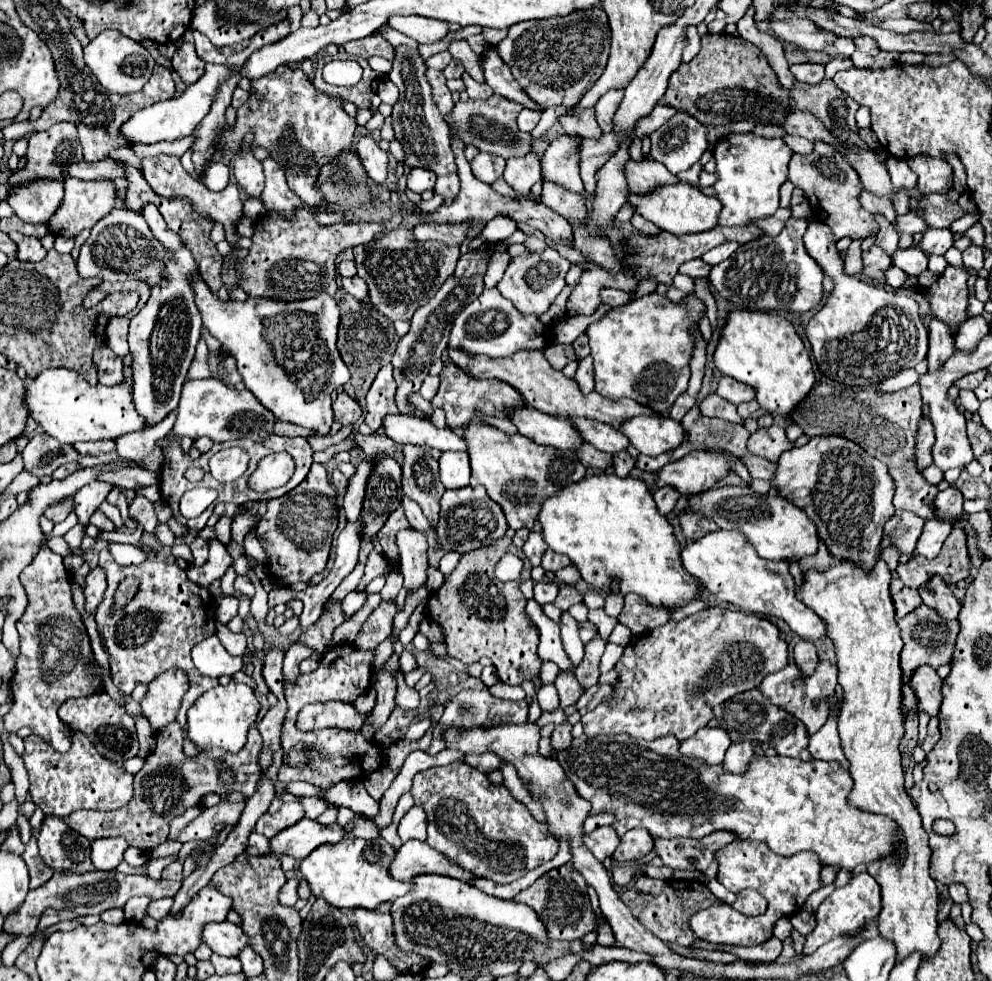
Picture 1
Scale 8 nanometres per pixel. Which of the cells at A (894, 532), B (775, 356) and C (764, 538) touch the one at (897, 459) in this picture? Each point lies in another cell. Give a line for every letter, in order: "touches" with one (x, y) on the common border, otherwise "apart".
A: touches (912, 512)
B: touches (800, 402)
C: apart

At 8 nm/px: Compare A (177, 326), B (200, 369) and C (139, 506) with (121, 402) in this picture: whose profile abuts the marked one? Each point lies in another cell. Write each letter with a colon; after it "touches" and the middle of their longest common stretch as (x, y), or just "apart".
A: touches (134, 403)
B: apart
C: apart

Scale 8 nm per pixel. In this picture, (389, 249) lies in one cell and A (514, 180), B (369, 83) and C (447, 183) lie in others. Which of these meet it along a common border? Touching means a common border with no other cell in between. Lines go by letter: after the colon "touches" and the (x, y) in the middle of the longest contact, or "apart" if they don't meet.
A: apart
B: apart
C: apart

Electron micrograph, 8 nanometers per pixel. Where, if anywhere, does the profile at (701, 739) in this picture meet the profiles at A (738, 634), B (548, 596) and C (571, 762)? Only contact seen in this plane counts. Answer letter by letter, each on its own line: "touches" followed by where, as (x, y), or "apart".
A: touches (693, 734)
B: apart
C: touches (695, 758)

